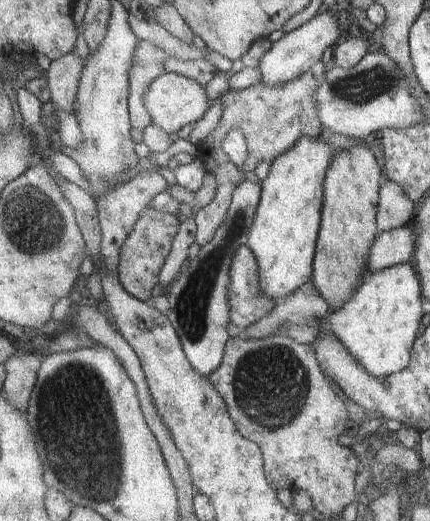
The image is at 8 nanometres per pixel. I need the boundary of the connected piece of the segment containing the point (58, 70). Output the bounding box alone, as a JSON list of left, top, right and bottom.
[47,52,86,113]

